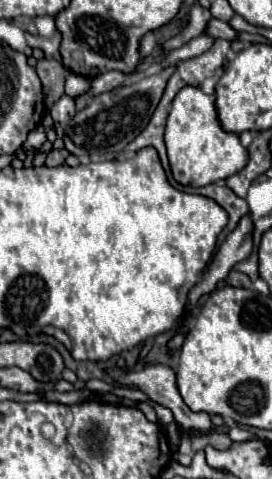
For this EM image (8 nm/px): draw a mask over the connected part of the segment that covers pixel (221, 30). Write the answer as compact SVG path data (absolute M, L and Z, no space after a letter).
M212 18L212 20L206 24L204 34L212 36L212 38L228 38L228 40L232 40L236 32L234 32L226 22L222 22L222 20L218 20L218 18Z

